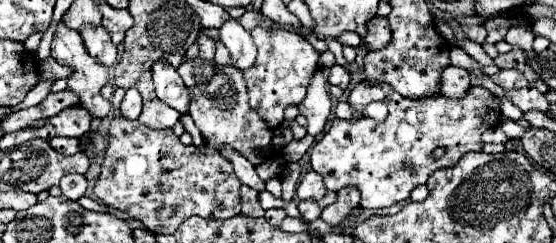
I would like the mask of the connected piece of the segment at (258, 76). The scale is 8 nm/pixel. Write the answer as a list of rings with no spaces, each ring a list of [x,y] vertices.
[[[261,26],[253,28],[253,40],[259,48],[259,56],[253,68],[245,70],[245,82],[249,90],[249,104],[261,118],[267,122],[269,128],[277,128],[283,122],[283,110],[291,104],[301,104],[307,94],[309,80],[317,70],[319,52],[297,32],[273,28],[263,30]]]

